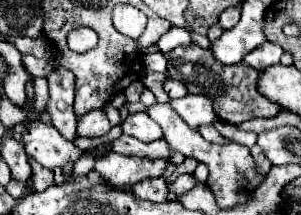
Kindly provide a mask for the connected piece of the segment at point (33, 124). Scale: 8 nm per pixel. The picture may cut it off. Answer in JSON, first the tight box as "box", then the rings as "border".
{"box":[21,75,83,169],"border":[[[32,75],[29,76],[25,86],[27,101],[25,101],[25,105],[21,105],[23,113],[27,115],[27,119],[23,123],[23,145],[25,145],[27,155],[33,157],[43,167],[47,167],[47,169],[63,167],[69,161],[77,161],[83,151],[77,149],[71,141],[63,139],[55,131],[55,127],[47,125],[41,119],[41,113],[35,111],[35,107],[33,107],[33,101],[35,101],[34,79]]]}

